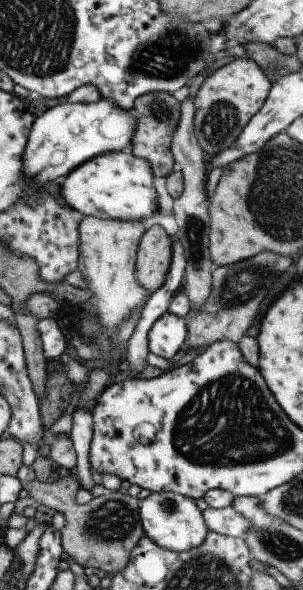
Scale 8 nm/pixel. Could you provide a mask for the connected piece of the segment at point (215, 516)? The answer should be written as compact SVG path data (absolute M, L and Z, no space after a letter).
M231 506L207 507L202 511L202 518L209 532L215 532L222 536L244 539L244 535L250 528L249 522Z

